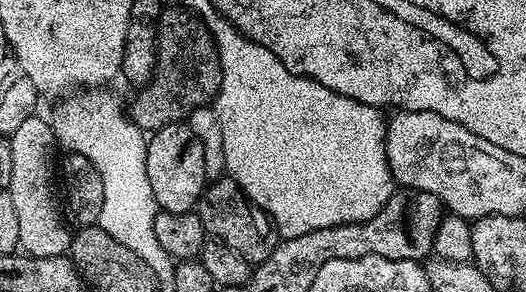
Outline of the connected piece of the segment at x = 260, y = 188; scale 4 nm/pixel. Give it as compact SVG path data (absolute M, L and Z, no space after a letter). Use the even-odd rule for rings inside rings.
M215 18L206 24L207 31L214 37L216 55L220 61L220 89L216 92L214 111L216 121L220 124L222 134L222 150L224 151L224 172L244 192L244 195L252 201L257 209L265 208L270 219L276 223L276 228L281 237L301 236L310 234L314 230L323 228L336 228L339 224L361 224L363 220L374 218L378 210L392 196L394 181L392 172L388 168L388 155L384 152L384 137L386 135L386 120L381 109L372 108L357 100L351 100L331 92L326 86L314 82L305 76L296 76L290 70L286 70L279 60L273 58L261 44L255 44L247 36L234 34L234 29L227 20Z

